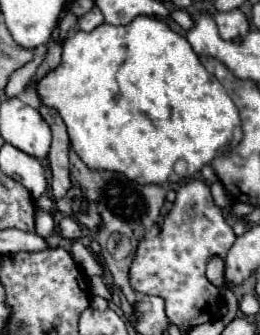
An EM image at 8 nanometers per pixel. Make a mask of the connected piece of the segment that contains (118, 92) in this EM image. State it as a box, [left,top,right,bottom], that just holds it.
[29,16,243,184]

